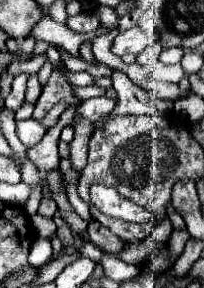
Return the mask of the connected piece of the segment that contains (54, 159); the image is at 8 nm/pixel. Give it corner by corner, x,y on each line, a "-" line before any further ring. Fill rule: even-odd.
71,106
63,116
61,120
43,136
43,140
35,146
29,146
27,148
27,158
37,166
39,174
47,174
51,170
59,170
59,150
57,150
57,144
59,144
59,134
61,130
65,128
65,124
69,124
73,118
77,118
77,112
75,112
77,106

